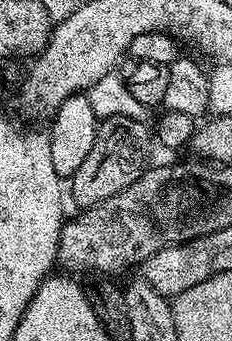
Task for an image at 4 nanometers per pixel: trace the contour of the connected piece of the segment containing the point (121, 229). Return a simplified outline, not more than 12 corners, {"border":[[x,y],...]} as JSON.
{"border":[[117,194],[62,225],[57,262],[71,274],[142,265],[187,242],[153,242]]}

